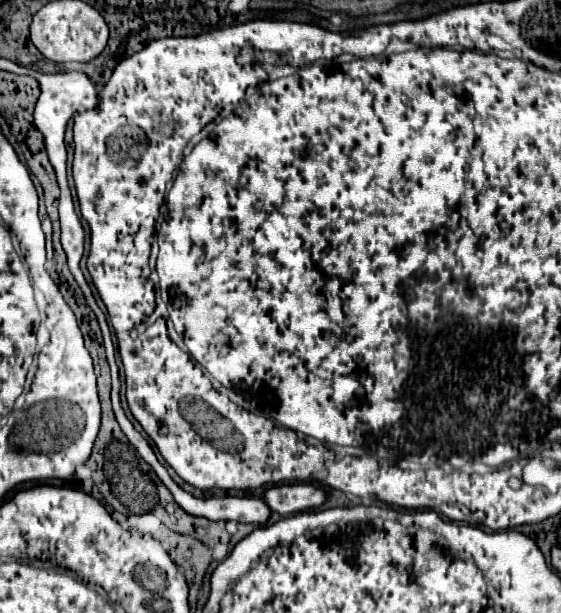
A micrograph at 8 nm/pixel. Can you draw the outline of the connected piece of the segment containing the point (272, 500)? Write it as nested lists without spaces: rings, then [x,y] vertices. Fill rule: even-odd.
[[[285,483],[285,485],[275,485],[265,491],[265,503],[281,513],[281,515],[293,515],[293,513],[303,513],[309,509],[321,507],[329,495],[311,483]]]

